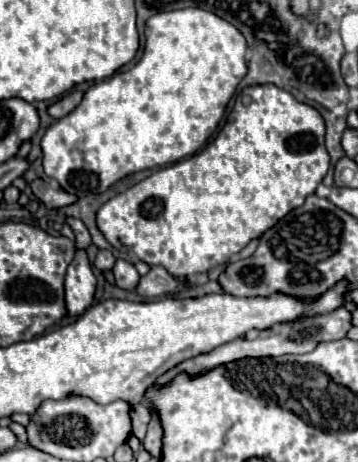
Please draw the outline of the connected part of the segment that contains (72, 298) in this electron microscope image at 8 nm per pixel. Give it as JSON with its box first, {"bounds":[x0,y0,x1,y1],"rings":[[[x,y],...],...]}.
{"bounds":[65,249,97,317],"rings":[[[77,249],[65,277],[65,305],[69,317],[79,317],[91,303],[95,295],[97,279],[91,271],[85,249]]]}

